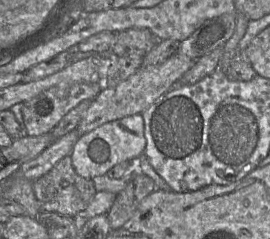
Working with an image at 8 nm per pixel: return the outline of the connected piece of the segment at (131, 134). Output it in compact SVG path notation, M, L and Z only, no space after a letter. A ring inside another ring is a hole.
M134 114L107 122L81 135L70 154L75 171L80 176L93 180L105 175L116 164L143 156L146 148L144 129L142 114Z

